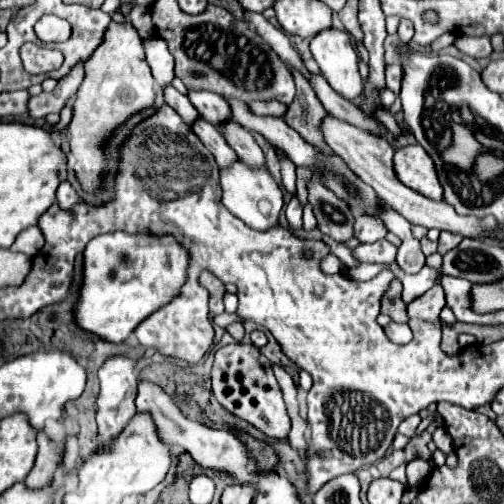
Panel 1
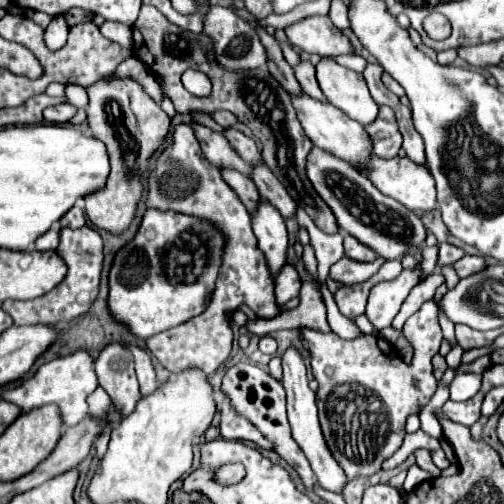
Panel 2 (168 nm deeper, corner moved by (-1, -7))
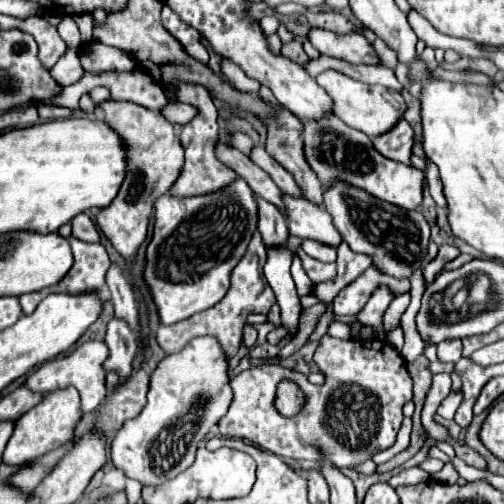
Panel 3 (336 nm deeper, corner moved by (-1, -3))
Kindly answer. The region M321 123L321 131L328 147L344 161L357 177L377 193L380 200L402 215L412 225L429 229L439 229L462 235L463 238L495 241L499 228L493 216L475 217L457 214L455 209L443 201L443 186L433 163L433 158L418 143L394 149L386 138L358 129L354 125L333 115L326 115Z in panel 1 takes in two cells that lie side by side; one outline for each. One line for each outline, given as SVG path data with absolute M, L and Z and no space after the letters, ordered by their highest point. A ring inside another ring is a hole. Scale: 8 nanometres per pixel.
M326 115L321 123L321 131L328 147L344 161L357 177L377 193L380 200L402 215L412 225L420 225L429 229L439 229L440 232L449 231L462 235L463 238L495 241L495 234L499 228L497 219L493 216L475 217L473 215L457 214L455 209L445 201L434 201L429 197L421 196L408 185L404 185L397 177L394 167L393 145L386 138L358 129L354 125L341 120L333 115Z
M418 143L399 147L394 153L397 177L421 196L434 201L443 200L443 186L433 163L433 158Z

